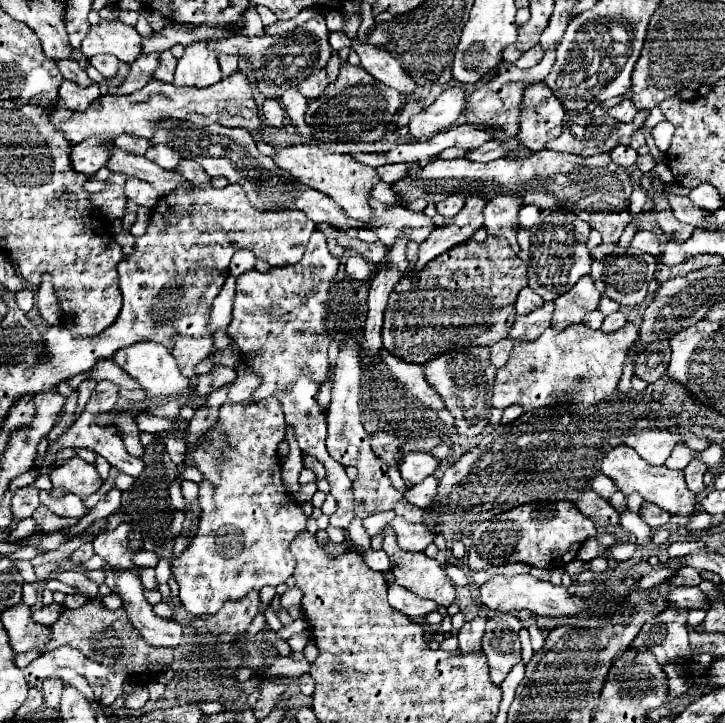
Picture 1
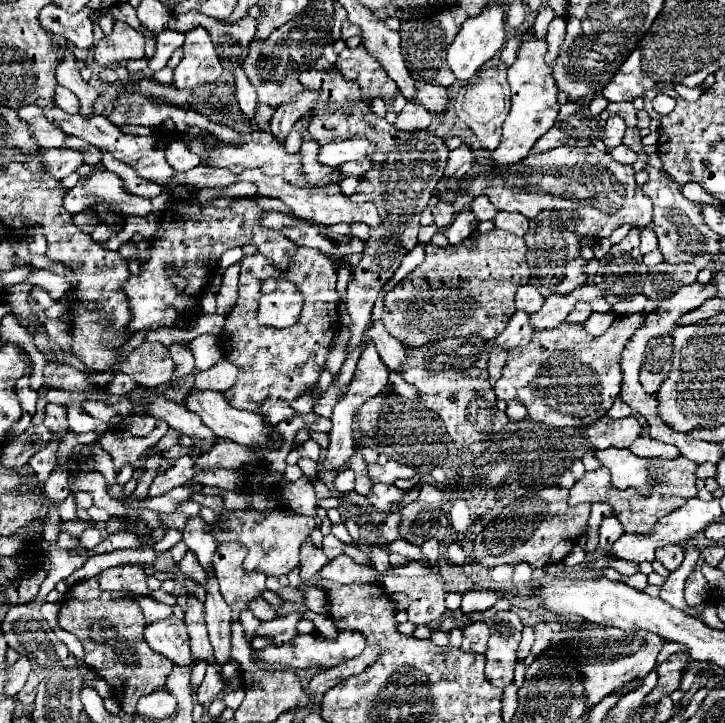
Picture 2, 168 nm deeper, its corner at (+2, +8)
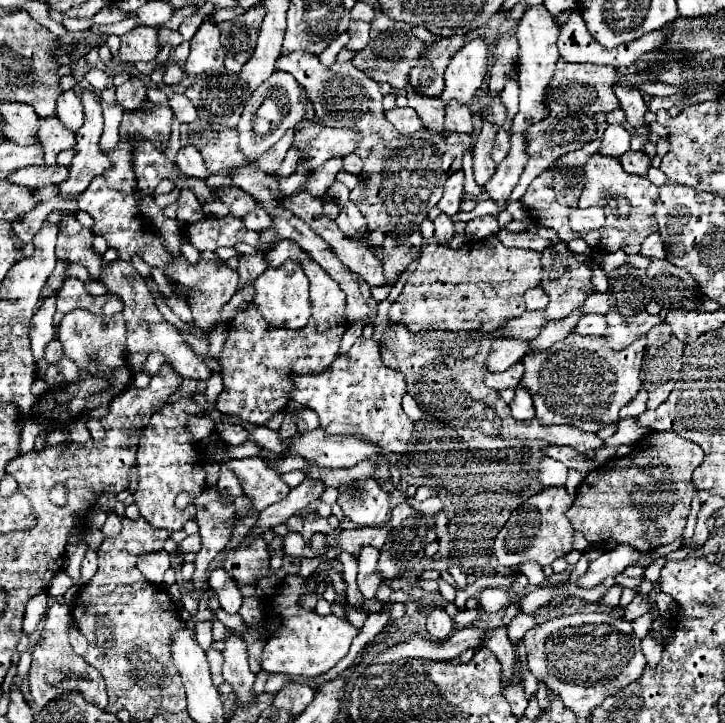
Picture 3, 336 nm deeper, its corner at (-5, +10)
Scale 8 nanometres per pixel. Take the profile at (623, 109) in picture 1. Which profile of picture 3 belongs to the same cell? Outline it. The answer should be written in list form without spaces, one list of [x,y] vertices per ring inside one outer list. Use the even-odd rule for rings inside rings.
[[[611,124],[603,132],[603,144],[599,152],[609,156],[621,156],[625,154],[625,150],[629,150],[629,138],[629,132],[621,124]]]

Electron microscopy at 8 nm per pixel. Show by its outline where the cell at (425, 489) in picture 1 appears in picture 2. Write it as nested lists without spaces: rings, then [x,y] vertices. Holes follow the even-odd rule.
[[[374,484],[368,498],[368,506],[372,506],[376,512],[390,512],[392,504],[396,504],[406,492],[398,490],[396,486],[388,484]]]

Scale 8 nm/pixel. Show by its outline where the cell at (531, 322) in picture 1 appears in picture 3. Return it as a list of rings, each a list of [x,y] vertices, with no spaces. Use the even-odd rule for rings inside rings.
[[[495,338],[493,348],[487,360],[487,366],[491,372],[503,372],[511,364],[519,362],[529,348],[529,342],[515,340],[515,338]]]

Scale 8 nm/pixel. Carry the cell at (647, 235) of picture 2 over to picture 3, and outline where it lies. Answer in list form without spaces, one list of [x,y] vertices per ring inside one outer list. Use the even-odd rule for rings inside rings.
[[[655,232],[649,238],[645,238],[645,242],[641,244],[641,254],[651,256],[651,258],[665,258],[665,248],[661,242],[661,236]]]

